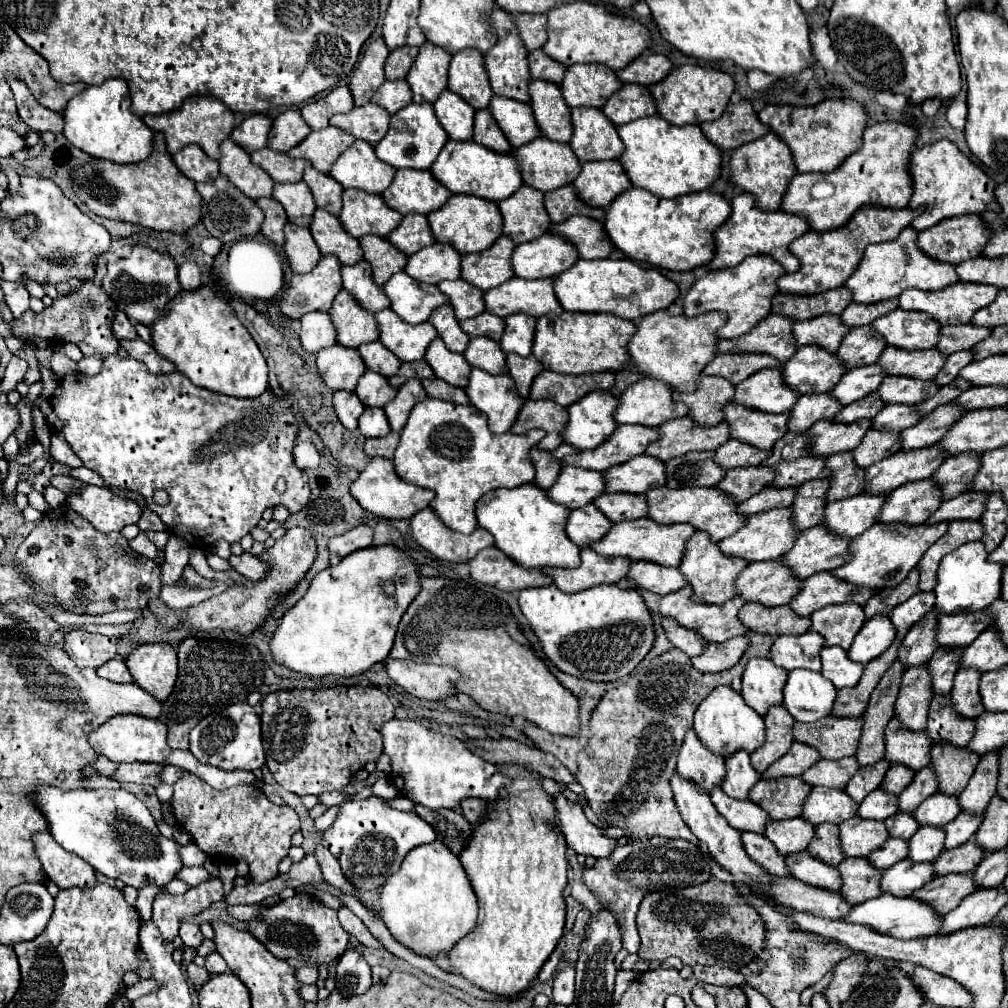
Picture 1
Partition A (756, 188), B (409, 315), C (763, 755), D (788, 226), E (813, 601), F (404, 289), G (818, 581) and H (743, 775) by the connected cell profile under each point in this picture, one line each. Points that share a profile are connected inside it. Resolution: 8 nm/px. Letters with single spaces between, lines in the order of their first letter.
A
B F
C
D
E G
H

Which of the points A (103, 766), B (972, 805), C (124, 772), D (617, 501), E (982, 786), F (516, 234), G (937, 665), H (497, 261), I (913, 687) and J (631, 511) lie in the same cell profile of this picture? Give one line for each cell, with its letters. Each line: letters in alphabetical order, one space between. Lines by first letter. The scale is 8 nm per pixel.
A
B E
C
D J
F
G
H
I

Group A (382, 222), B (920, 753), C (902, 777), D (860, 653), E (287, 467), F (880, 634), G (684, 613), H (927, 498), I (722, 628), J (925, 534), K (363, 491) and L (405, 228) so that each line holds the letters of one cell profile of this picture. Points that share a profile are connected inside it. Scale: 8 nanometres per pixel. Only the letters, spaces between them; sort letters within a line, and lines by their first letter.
A
B
C
D F
E
G I
H
J
K
L

